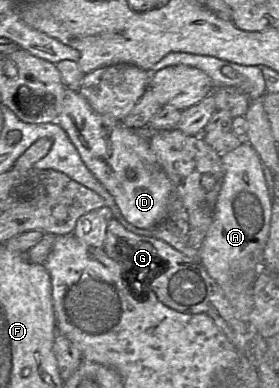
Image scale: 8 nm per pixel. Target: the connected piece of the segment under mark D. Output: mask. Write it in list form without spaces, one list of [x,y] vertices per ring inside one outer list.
[[[67,87],[56,123],[67,133],[87,168],[112,195],[116,206],[128,223],[140,229],[151,229],[164,220],[173,193],[173,184],[151,150],[149,140],[137,134],[136,129],[123,125],[121,120],[95,112],[79,91]]]

